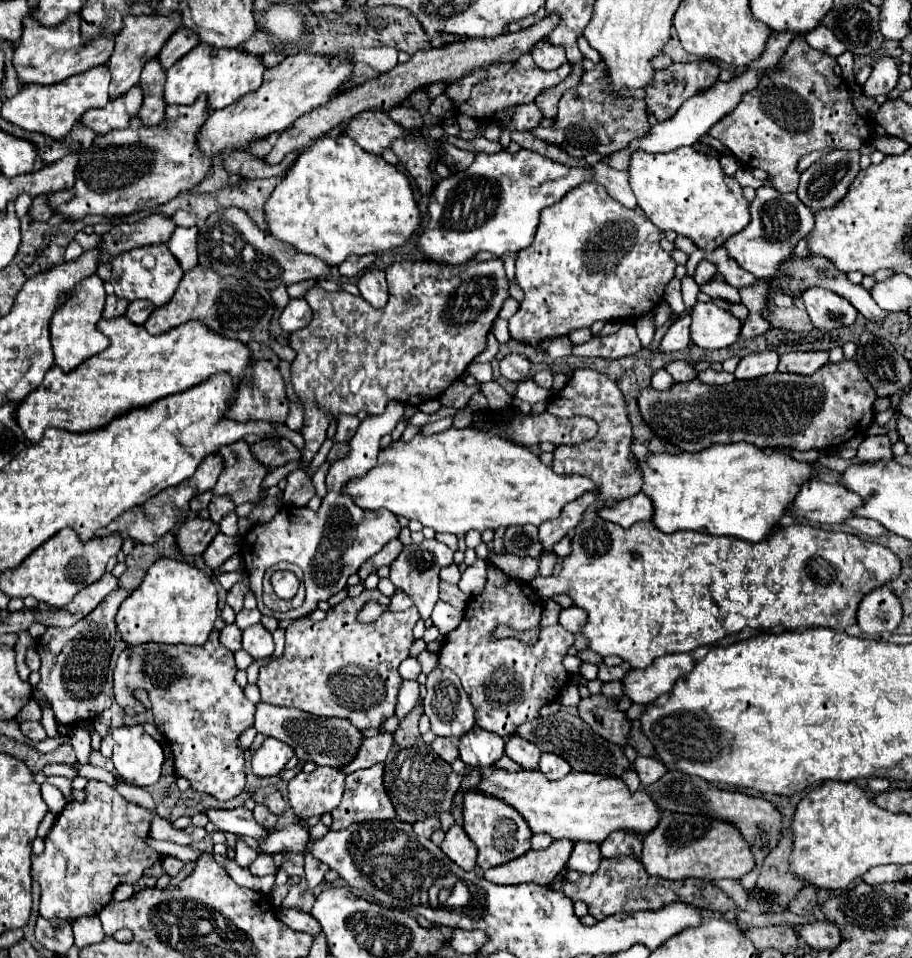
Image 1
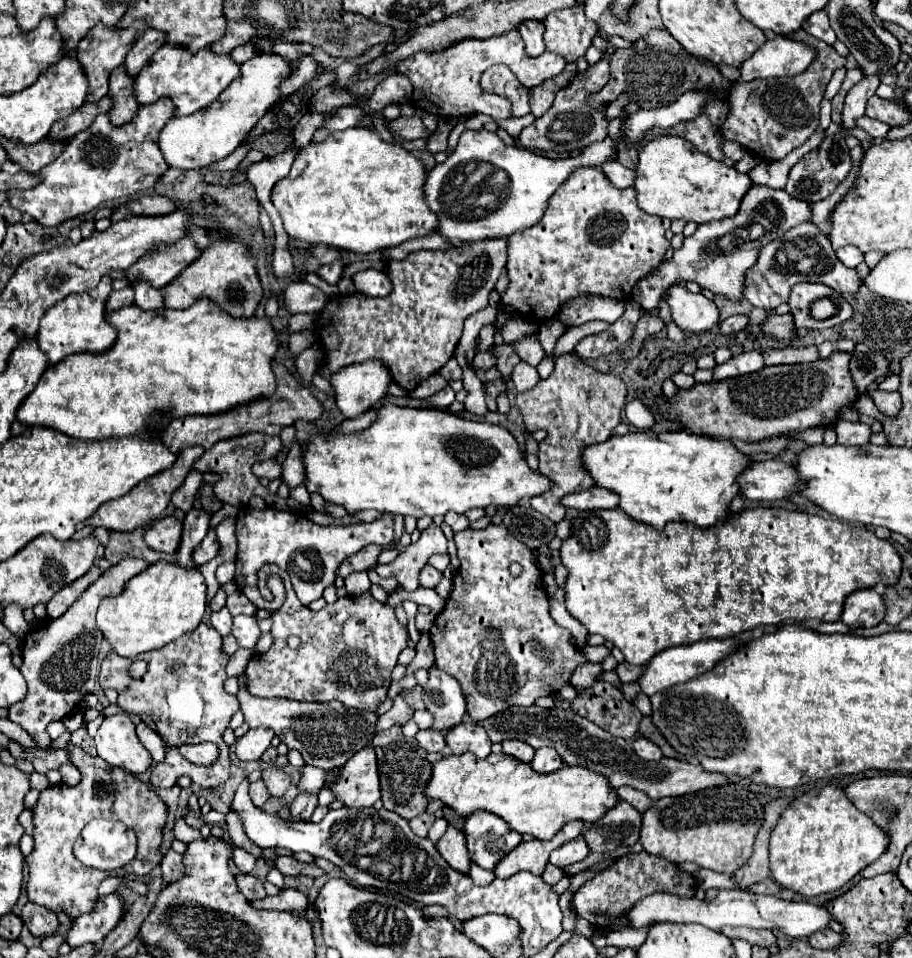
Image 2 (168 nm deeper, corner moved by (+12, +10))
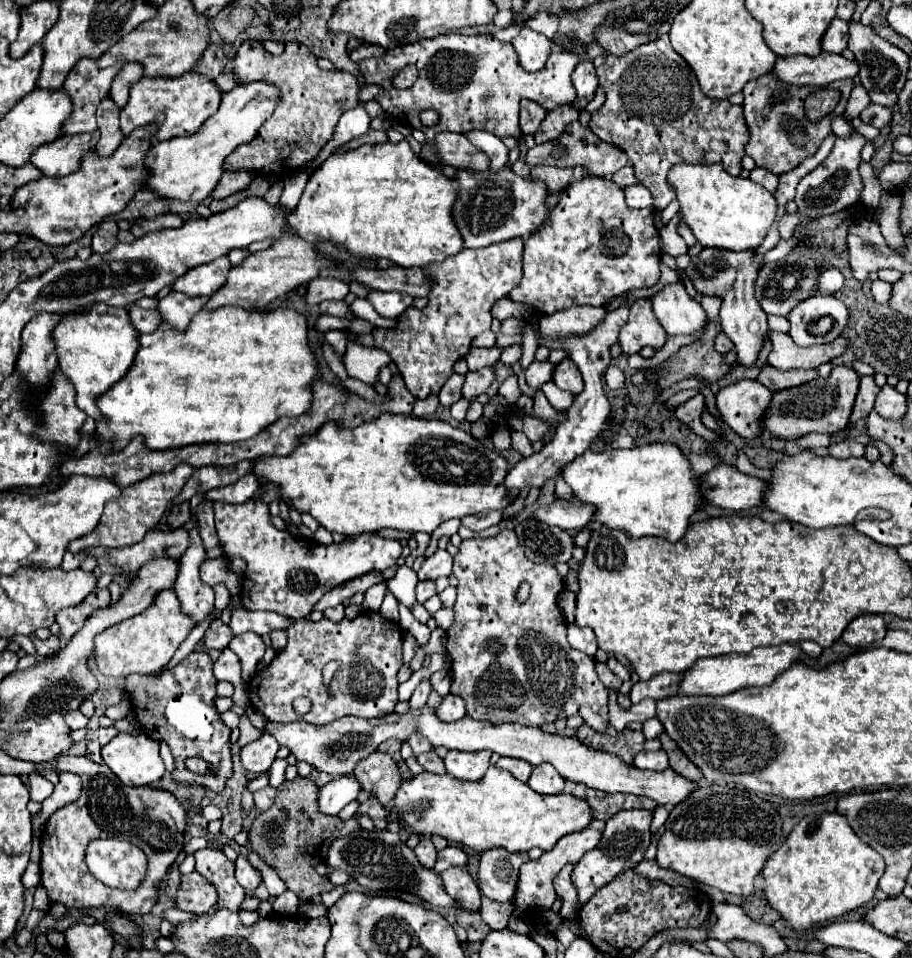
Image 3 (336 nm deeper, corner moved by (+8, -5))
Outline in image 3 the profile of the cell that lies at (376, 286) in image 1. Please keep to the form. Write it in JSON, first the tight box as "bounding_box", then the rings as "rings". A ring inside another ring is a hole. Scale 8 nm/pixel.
{"bounding_box":[366,291,412,319],"rings":[[[378,291],[368,293],[366,301],[370,301],[370,305],[378,311],[378,315],[382,315],[386,319],[396,319],[398,315],[402,315],[402,311],[406,311],[406,307],[412,305],[412,297],[410,295],[378,293]]]}

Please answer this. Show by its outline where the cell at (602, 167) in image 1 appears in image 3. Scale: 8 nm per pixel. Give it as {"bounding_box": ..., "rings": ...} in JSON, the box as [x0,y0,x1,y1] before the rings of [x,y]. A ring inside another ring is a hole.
{"bounding_box":[624,185,652,207],"rings":[[[644,185],[624,187],[624,195],[630,207],[652,207],[652,195]]]}

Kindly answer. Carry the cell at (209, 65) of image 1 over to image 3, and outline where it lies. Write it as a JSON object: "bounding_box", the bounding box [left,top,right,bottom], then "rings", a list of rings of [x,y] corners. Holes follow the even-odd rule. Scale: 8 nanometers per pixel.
{"bounding_box":[120,73,222,139],"rings":[[[186,73],[182,77],[142,77],[134,87],[130,89],[130,99],[126,107],[120,113],[120,127],[124,135],[130,135],[136,127],[142,127],[146,123],[158,121],[156,139],[172,139],[172,137],[186,137],[200,129],[200,125],[212,117],[220,107],[222,91],[218,85],[200,73]]]}

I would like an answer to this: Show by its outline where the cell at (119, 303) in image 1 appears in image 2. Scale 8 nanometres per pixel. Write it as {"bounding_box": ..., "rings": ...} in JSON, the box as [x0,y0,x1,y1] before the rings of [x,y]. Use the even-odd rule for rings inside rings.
{"bounding_box":[106,286,134,312],"rings":[[[126,286],[122,290],[116,290],[110,294],[108,298],[108,304],[106,304],[106,310],[108,312],[114,312],[118,308],[124,308],[124,306],[130,306],[134,302],[134,290],[132,286]]]}

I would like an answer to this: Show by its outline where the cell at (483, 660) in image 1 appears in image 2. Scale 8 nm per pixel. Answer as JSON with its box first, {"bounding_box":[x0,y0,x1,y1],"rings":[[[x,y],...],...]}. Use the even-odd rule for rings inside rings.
{"bounding_box":[430,524,588,722],"rings":[[[488,524],[482,530],[466,528],[454,534],[454,542],[458,548],[460,568],[454,576],[450,598],[430,628],[430,640],[434,644],[436,666],[460,682],[468,716],[474,722],[480,722],[508,706],[532,706],[538,698],[552,696],[560,688],[568,686],[574,670],[588,660],[580,648],[570,644],[570,632],[552,620],[542,570],[532,558],[532,548],[518,542],[504,524]],[[514,560],[524,568],[518,578],[508,572],[508,566]]]}

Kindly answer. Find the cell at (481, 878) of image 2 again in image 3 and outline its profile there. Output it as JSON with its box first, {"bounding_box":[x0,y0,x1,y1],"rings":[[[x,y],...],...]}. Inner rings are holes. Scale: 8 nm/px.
{"bounding_box":[480,897,514,929],"rings":[[[482,897],[482,911],[480,911],[480,915],[482,915],[482,921],[484,921],[490,929],[506,927],[512,911],[514,911],[512,903],[498,903],[498,901],[494,901],[494,899]]]}

